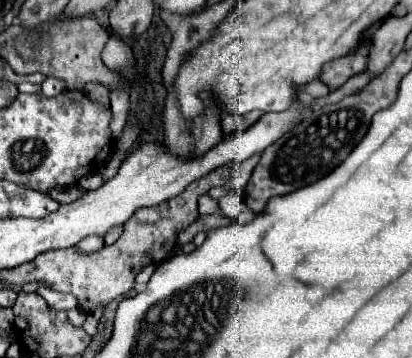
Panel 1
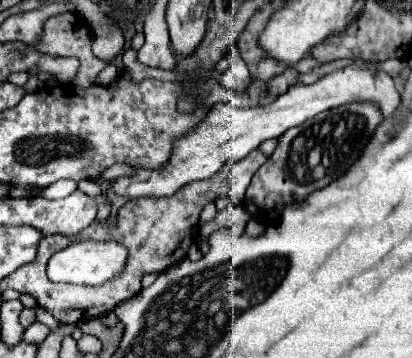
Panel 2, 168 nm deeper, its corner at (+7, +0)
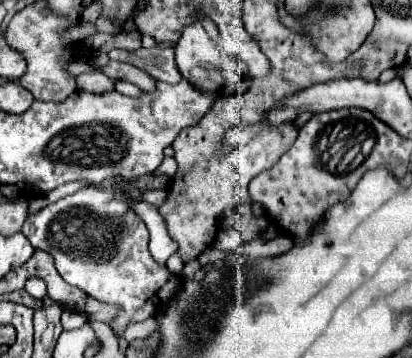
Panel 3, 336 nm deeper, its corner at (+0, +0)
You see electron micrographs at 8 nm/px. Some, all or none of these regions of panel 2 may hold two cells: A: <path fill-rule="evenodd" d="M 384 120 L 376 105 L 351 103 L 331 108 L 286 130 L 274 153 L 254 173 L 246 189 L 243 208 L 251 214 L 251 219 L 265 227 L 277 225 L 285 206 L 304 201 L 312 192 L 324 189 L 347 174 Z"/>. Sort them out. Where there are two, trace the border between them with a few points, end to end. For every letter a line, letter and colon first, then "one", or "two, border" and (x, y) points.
A: one

